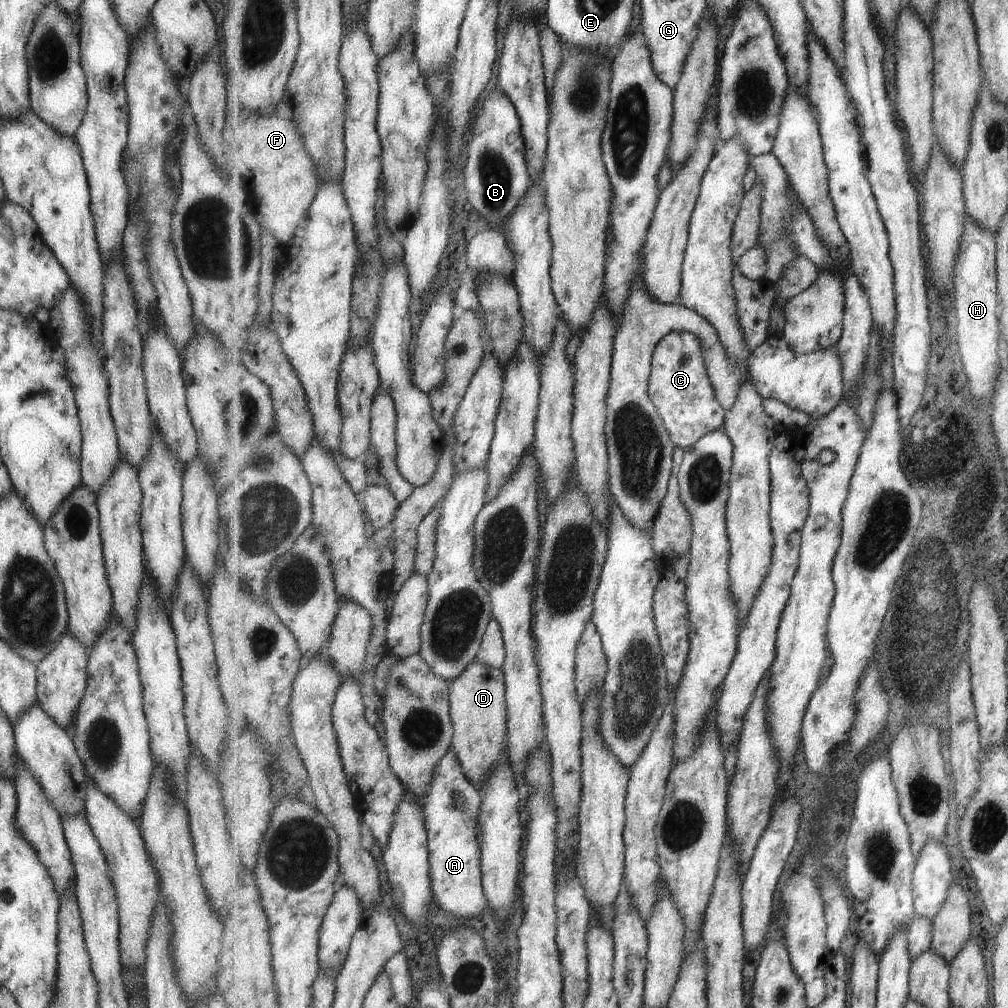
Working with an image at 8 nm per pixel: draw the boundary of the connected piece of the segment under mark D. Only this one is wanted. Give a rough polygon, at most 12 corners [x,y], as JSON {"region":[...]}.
{"region":[[502,669],[449,684],[452,750],[481,790],[507,747]]}

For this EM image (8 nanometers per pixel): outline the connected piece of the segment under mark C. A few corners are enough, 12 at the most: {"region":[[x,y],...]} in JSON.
{"region":[[669,333],[649,394],[676,448],[724,428],[701,341]]}

